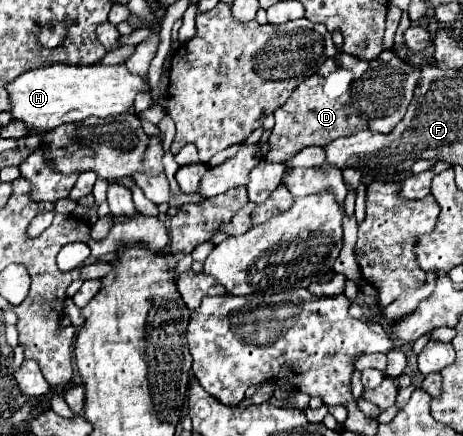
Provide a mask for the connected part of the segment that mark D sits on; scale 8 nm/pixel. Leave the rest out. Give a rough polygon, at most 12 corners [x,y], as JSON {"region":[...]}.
{"region":[[326,59],[274,111],[266,161],[390,133],[420,67]]}

